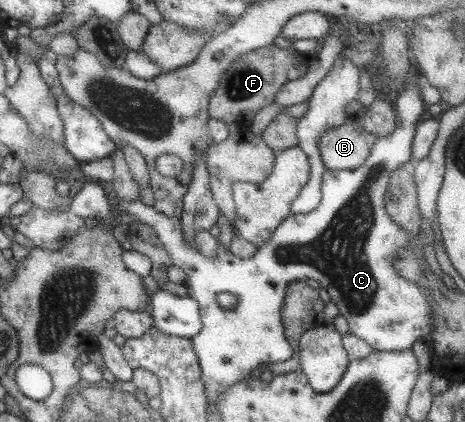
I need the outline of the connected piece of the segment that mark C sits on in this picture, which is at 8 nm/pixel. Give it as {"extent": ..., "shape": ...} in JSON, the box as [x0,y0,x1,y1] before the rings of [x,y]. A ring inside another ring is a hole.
{"extent":[115,82,432,406],"shape":[[[409,82],[399,89],[393,99],[393,109],[397,115],[397,128],[387,136],[378,136],[371,144],[369,155],[365,161],[352,170],[325,169],[321,175],[321,202],[309,213],[290,213],[277,225],[271,239],[256,248],[249,259],[239,259],[230,250],[219,243],[215,248],[215,256],[203,255],[195,246],[183,240],[180,229],[180,218],[165,216],[153,206],[144,205],[139,199],[127,201],[117,199],[115,213],[125,219],[133,219],[147,223],[157,233],[165,251],[169,253],[172,265],[177,265],[185,273],[187,296],[191,296],[198,304],[200,312],[200,331],[191,339],[192,349],[198,360],[200,377],[205,386],[205,400],[209,406],[215,406],[219,394],[249,377],[249,372],[261,363],[281,362],[292,357],[292,348],[284,337],[284,328],[280,321],[280,310],[284,303],[287,285],[299,279],[312,278],[329,294],[329,300],[337,306],[339,314],[348,324],[348,333],[363,339],[371,350],[399,351],[418,350],[419,345],[431,334],[432,311],[430,311],[430,291],[417,282],[411,282],[397,274],[393,268],[393,259],[397,253],[407,251],[417,257],[419,267],[428,267],[423,258],[420,241],[389,218],[384,210],[384,195],[389,183],[391,172],[411,159],[411,142],[414,136],[415,123],[423,113],[423,101],[418,93],[419,86]],[[217,293],[231,293],[237,299],[236,307],[231,311],[219,308],[215,302]]]}

